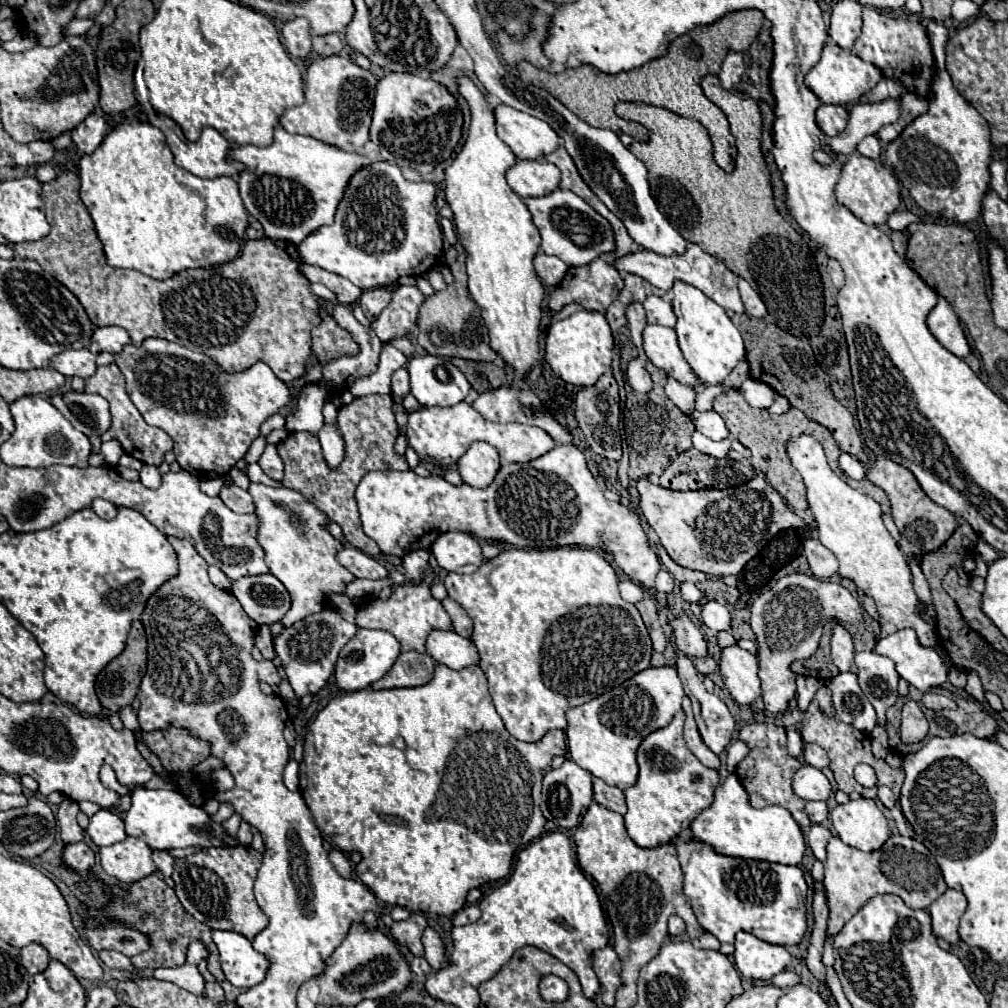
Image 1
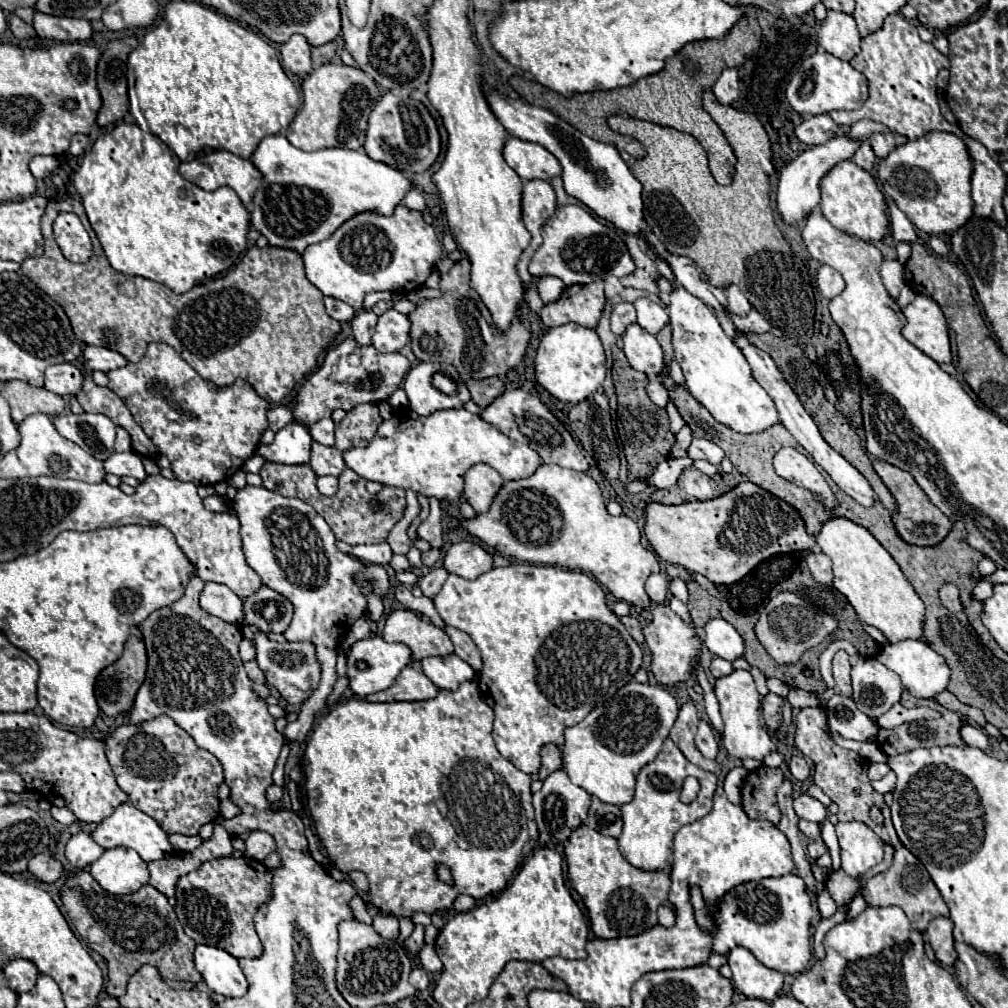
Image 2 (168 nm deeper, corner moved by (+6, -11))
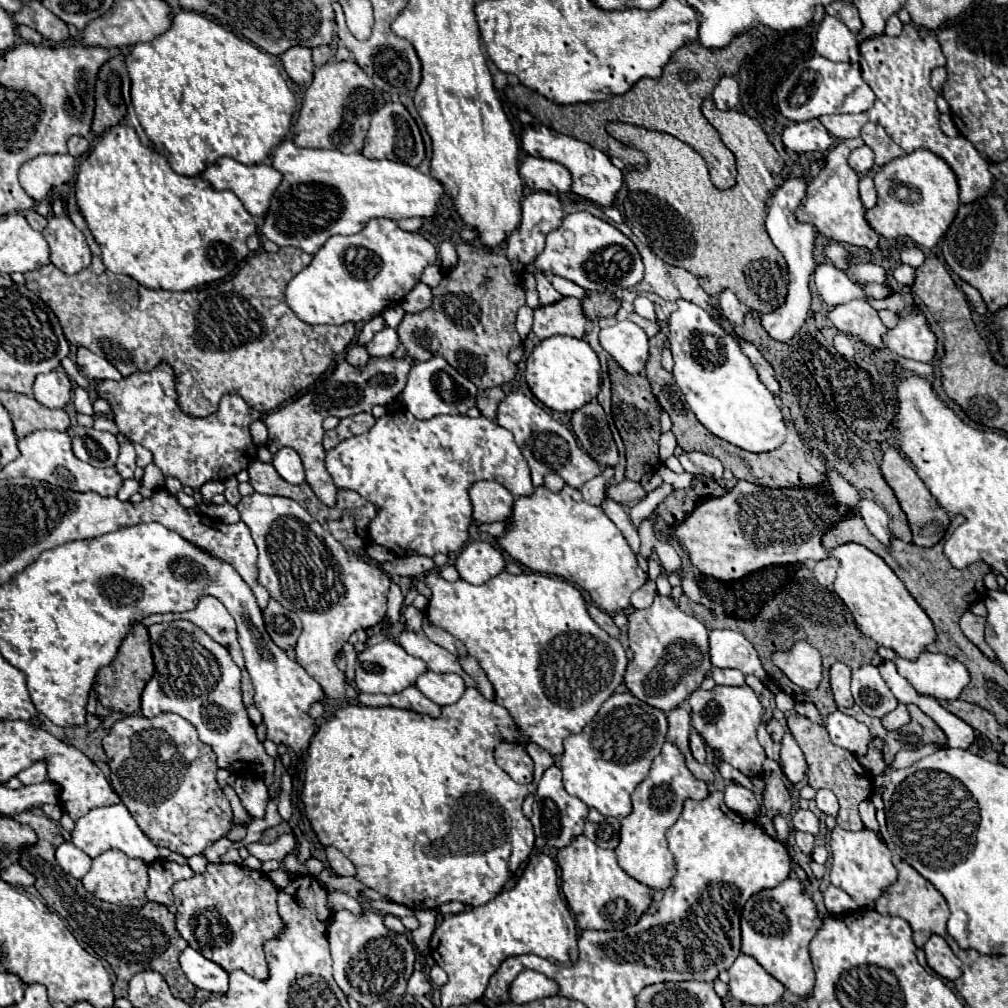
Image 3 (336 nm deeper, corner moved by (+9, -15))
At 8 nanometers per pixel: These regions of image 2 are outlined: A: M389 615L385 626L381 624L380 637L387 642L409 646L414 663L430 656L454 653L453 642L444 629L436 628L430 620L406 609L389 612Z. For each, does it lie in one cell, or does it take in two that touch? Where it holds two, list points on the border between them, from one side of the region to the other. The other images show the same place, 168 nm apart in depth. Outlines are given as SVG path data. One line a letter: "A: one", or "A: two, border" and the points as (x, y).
A: one

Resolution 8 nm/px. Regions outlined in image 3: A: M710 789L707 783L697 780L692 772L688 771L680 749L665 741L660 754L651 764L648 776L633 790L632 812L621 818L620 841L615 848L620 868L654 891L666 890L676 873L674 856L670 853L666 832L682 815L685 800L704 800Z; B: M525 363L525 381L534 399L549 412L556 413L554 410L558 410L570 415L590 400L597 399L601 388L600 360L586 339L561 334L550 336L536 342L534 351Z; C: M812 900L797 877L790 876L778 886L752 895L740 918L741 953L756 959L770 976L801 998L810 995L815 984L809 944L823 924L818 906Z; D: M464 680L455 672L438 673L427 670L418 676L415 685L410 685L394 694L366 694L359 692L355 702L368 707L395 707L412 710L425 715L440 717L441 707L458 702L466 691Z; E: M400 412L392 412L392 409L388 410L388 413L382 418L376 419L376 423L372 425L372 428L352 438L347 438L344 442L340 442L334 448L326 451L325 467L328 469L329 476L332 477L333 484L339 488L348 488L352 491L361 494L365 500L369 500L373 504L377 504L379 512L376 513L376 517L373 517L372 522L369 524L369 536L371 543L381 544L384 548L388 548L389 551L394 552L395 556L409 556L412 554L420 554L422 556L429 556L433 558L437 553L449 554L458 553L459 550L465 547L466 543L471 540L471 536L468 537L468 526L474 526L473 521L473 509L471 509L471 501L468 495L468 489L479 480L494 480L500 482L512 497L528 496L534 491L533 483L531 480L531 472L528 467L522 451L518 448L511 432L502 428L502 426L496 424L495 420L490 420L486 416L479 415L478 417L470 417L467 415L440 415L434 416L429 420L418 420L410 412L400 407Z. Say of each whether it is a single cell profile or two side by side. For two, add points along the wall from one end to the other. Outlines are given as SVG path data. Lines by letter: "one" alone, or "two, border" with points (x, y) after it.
A: one
B: one
C: one
D: two, border (414, 685), (428, 697), (441, 706)
E: one

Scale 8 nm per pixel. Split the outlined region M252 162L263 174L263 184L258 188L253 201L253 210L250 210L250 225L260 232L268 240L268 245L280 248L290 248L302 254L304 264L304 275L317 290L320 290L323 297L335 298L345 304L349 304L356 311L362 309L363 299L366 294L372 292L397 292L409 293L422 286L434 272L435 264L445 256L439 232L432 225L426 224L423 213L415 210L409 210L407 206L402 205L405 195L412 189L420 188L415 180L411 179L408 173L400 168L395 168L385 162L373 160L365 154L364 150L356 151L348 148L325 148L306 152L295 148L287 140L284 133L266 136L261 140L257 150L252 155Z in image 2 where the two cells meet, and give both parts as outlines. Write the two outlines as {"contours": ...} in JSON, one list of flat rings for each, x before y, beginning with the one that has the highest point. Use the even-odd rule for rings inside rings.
{"contours":[[[284,133,266,136,252,155,252,162,263,174,263,184,258,188,250,210,250,225,268,240,268,245,290,248,299,254,326,238,347,223,347,220,364,212,372,215,391,216,395,207,402,205,405,195,420,188,408,173,385,162,373,160,364,150,325,148,306,152,295,148]],[[407,206,395,207,391,216,372,215,364,212,353,216,343,223,333,235,309,246,303,251,304,275,323,297,335,298,349,304,356,311,362,309,363,299,372,292,409,293,422,286,434,272,435,264,445,256,439,232,432,225,426,224,423,213,409,210]]]}

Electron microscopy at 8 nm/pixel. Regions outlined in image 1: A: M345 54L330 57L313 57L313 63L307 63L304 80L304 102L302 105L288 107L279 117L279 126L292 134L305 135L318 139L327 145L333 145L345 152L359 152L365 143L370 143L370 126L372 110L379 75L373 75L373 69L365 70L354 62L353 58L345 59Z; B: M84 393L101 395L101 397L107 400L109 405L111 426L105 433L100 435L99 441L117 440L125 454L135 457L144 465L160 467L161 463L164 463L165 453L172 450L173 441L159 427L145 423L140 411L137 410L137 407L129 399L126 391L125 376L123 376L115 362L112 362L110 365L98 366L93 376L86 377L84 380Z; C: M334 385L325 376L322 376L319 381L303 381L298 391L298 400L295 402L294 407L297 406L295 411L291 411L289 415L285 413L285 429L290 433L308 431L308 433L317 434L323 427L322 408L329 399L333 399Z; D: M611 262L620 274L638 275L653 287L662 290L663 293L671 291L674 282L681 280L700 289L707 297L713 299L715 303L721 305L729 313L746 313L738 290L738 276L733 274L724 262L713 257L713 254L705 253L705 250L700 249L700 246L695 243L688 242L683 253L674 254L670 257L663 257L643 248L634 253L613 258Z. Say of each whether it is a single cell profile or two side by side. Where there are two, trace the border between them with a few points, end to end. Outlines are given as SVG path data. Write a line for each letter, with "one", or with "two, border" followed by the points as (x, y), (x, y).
A: one
B: one
C: one
D: one

